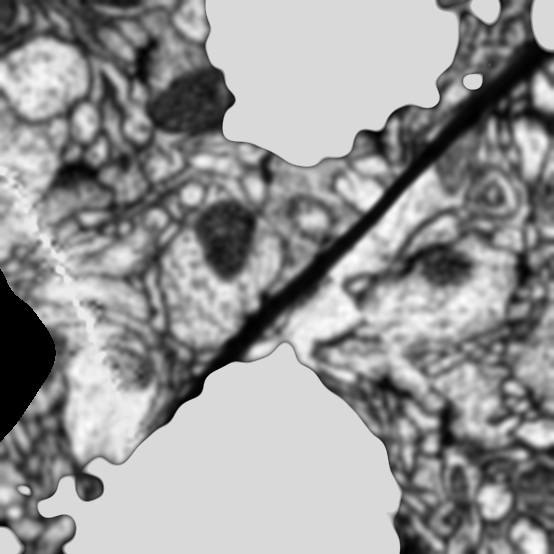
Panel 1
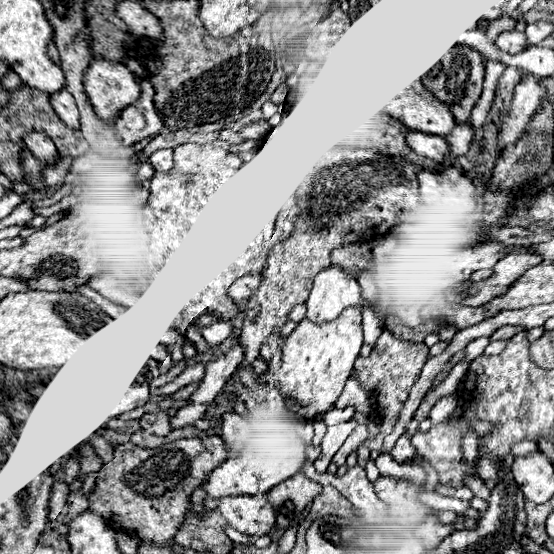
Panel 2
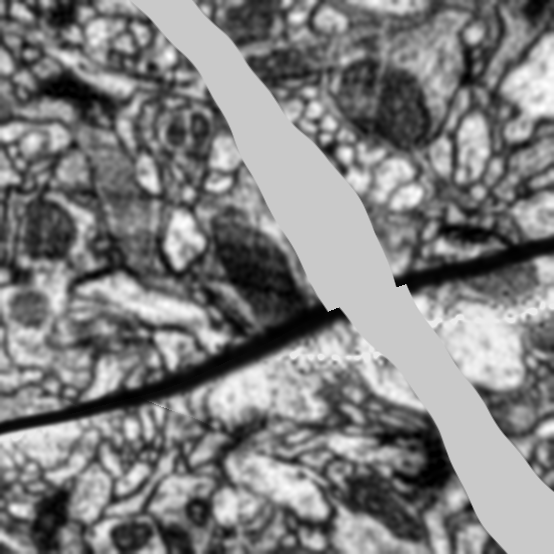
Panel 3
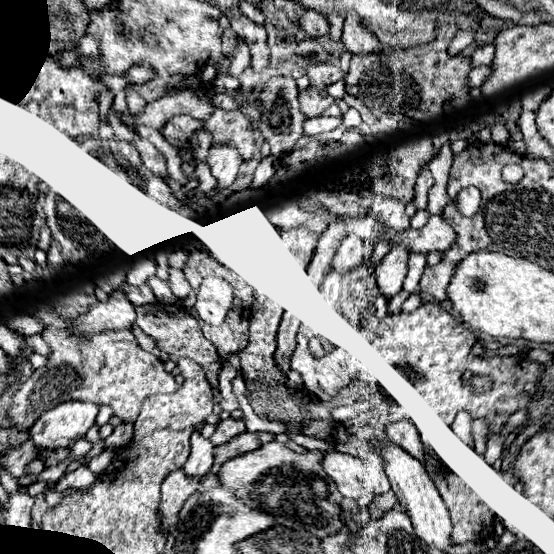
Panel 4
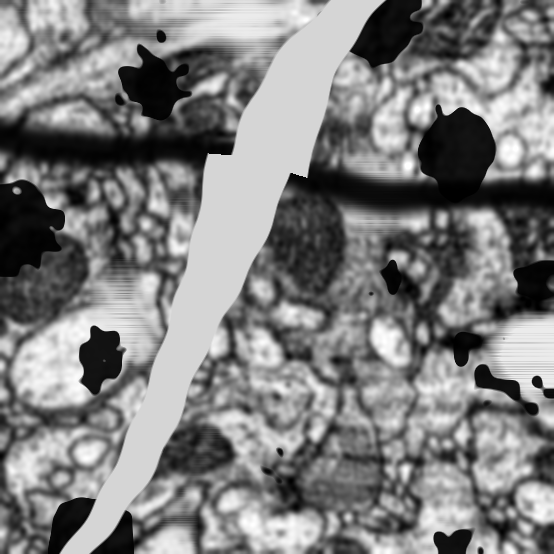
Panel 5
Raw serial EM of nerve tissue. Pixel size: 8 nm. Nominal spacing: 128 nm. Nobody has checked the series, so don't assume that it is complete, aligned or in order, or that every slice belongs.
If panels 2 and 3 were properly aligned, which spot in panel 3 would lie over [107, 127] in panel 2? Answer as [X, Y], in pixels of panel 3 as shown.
[468, 169]

